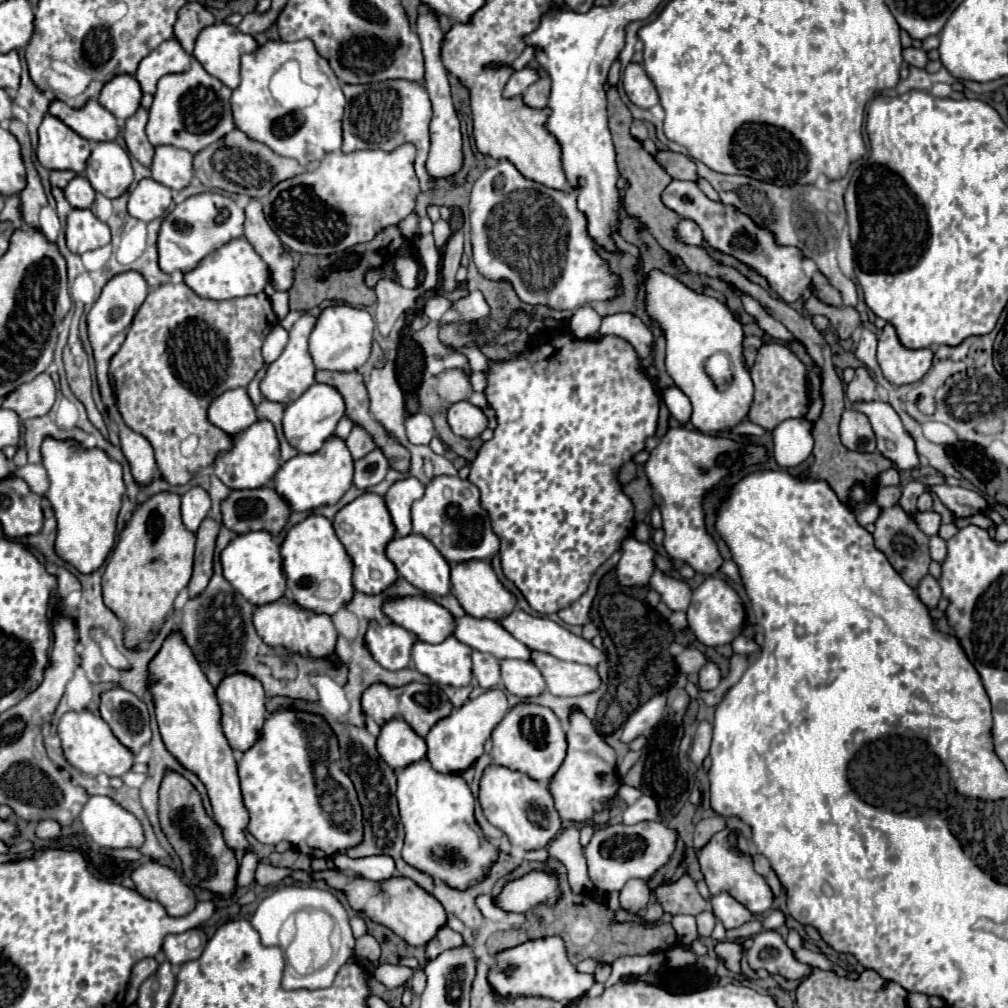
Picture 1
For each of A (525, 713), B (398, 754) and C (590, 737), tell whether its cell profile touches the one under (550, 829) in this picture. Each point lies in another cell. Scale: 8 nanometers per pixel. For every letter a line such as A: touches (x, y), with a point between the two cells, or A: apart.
A: touches (520, 772)
B: apart
C: touches (553, 802)

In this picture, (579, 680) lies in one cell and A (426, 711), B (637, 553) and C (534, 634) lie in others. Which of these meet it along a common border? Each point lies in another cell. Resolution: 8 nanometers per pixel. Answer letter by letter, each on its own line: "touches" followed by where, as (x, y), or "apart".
A: apart
B: apart
C: touches (562, 660)

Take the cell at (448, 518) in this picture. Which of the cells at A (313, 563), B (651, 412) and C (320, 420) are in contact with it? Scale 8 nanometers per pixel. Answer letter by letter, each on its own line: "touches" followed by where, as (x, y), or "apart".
A: apart
B: touches (487, 513)
C: apart

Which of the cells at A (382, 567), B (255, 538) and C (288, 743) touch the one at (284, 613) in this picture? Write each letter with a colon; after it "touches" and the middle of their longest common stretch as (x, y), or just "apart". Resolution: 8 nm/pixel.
A: apart
B: touches (272, 601)
C: apart

